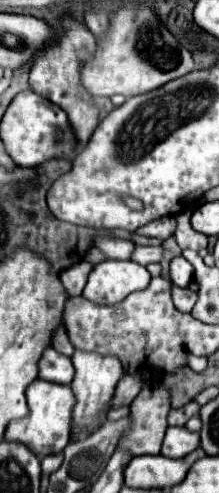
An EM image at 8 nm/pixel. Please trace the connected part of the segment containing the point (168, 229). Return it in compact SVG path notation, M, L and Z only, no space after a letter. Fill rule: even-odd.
M164 217L164 219L156 219L140 229L136 229L136 235L144 235L144 237L158 237L158 239L168 239L170 235L174 235L176 229L176 219L174 217Z

